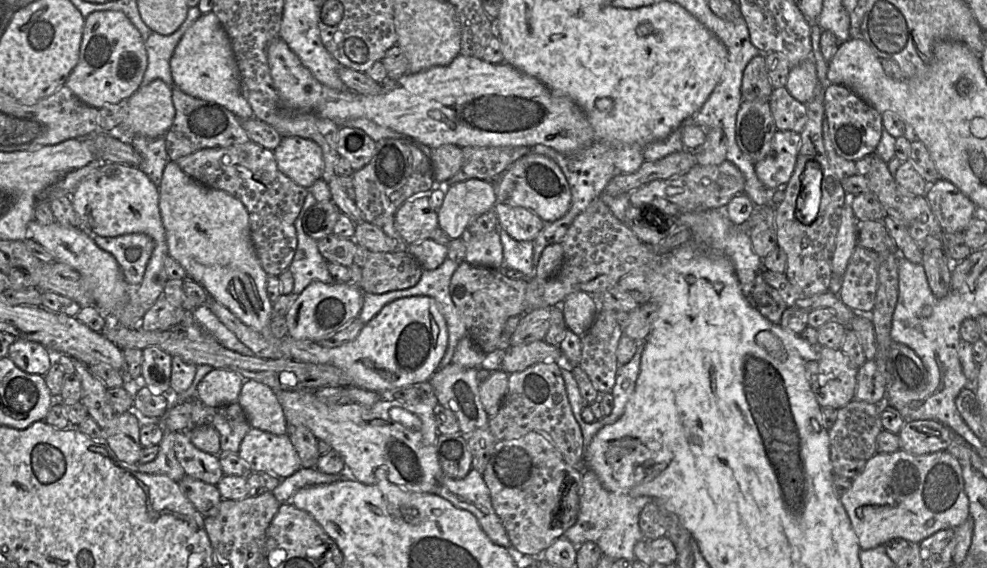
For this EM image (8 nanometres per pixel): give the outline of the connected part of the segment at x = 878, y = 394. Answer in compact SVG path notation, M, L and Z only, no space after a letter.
M866 360L858 368L854 399L871 404L883 404L886 396L886 381L875 360Z

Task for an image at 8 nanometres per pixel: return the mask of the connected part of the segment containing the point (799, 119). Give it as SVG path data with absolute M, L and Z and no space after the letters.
M785 87L772 91L769 106L776 129L802 132L807 122L806 104L796 100Z

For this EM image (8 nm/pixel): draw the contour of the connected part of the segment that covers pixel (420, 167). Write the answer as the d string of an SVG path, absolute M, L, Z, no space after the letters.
M385 138L376 142L376 149L370 162L352 174L356 206L363 215L364 221L379 227L395 242L394 252L406 252L408 244L401 238L394 226L394 216L398 208L406 201L418 196L428 195L436 186L430 159L416 146L400 139Z

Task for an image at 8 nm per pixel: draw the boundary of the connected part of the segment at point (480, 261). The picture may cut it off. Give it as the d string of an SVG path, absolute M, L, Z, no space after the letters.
M497 230L479 235L466 235L466 243L465 262L496 270L502 268L503 247Z

